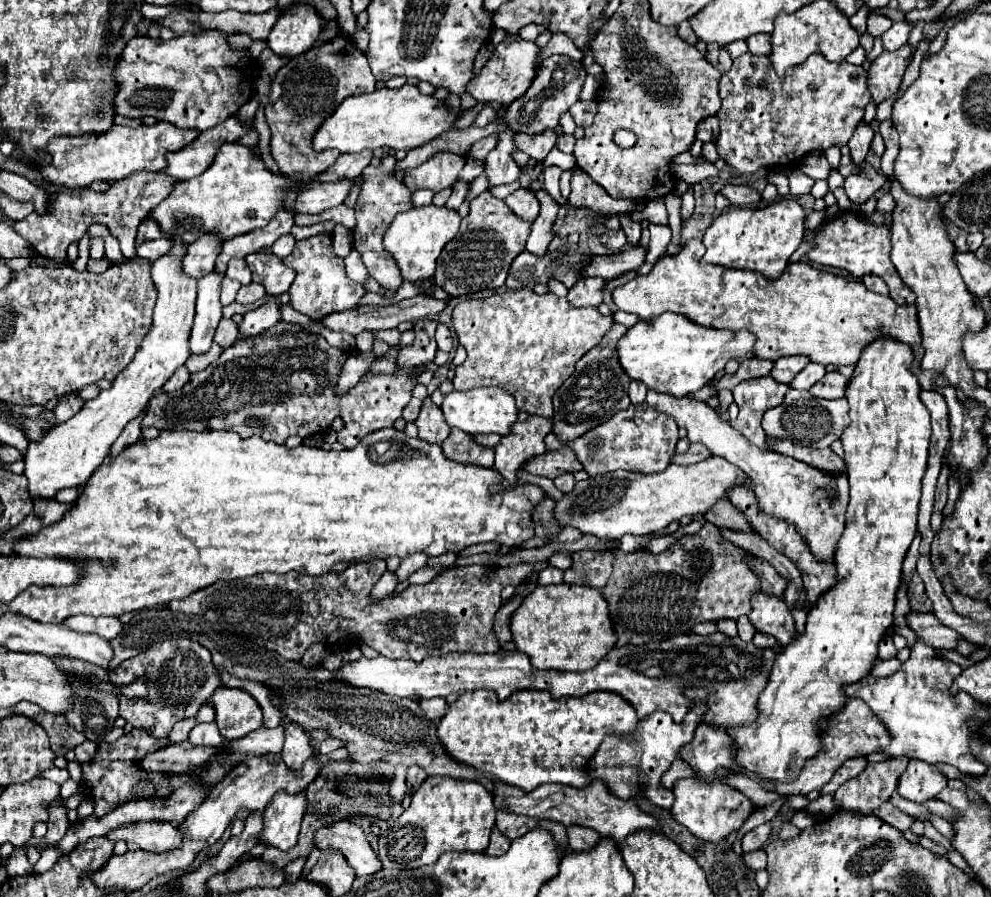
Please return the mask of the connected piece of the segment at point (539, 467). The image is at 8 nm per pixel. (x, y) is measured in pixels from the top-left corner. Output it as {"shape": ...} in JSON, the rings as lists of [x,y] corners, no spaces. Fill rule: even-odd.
{"shape":[[[563,448],[563,450],[555,450],[555,452],[547,450],[545,454],[541,454],[537,458],[531,458],[531,462],[527,462],[523,466],[523,470],[531,472],[531,474],[537,474],[537,476],[545,476],[545,478],[555,480],[563,472],[581,470],[581,464],[577,462],[573,450]]]}

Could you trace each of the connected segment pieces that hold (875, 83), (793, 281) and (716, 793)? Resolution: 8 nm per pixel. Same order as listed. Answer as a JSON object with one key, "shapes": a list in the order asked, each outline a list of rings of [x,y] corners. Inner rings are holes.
{"shapes":[[[[905,44],[901,50],[883,52],[873,60],[869,68],[869,92],[877,104],[897,92],[913,52],[915,48],[911,44]]],[[[691,238],[687,244],[681,246],[679,254],[661,256],[649,274],[635,276],[627,284],[615,288],[611,292],[611,298],[617,310],[633,312],[641,320],[657,318],[663,312],[677,312],[709,328],[729,328],[733,332],[745,328],[757,334],[757,342],[753,348],[755,356],[769,358],[769,360],[779,360],[783,356],[793,356],[793,354],[805,354],[813,362],[819,362],[819,364],[837,364],[837,366],[857,364],[861,350],[871,340],[875,340],[879,332],[885,332],[887,336],[897,338],[899,342],[905,342],[913,348],[915,352],[913,374],[921,376],[923,372],[919,366],[921,356],[923,356],[923,346],[921,346],[921,334],[919,334],[919,324],[917,324],[917,310],[913,304],[899,306],[889,296],[869,292],[863,284],[855,280],[845,280],[831,272],[817,270],[809,266],[807,262],[789,264],[785,268],[785,274],[781,274],[781,278],[767,280],[765,276],[751,272],[751,270],[719,268],[719,266],[703,262],[703,242],[697,238]]],[[[683,778],[675,782],[673,794],[675,794],[675,804],[671,806],[673,818],[685,828],[689,828],[691,834],[707,842],[725,840],[731,832],[737,832],[755,810],[753,802],[743,792],[723,782],[701,782],[697,778]]]]}

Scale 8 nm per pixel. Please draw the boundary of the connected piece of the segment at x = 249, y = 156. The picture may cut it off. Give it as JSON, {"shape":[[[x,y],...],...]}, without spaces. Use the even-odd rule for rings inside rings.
{"shape":[[[229,142],[219,148],[217,158],[201,176],[177,182],[173,192],[151,210],[151,218],[159,222],[159,228],[161,232],[165,232],[167,238],[177,234],[187,244],[195,242],[205,232],[217,232],[223,240],[229,240],[233,236],[247,234],[249,230],[267,226],[273,214],[283,210],[285,196],[279,194],[289,192],[289,186],[293,186],[295,192],[301,192],[313,182],[335,182],[339,178],[353,180],[361,176],[363,168],[371,162],[371,158],[371,150],[363,150],[359,154],[341,154],[337,162],[329,170],[325,170],[325,174],[319,174],[311,180],[297,180],[273,174],[271,170],[267,170],[265,162],[255,154],[253,148],[243,146],[239,142]]]}

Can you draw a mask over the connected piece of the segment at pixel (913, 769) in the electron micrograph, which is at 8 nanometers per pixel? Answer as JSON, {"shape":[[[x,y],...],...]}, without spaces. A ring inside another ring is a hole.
{"shape":[[[909,760],[907,770],[899,778],[897,792],[905,800],[923,804],[933,800],[945,786],[947,780],[935,766],[921,760]]]}

